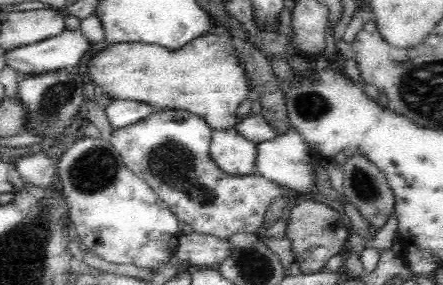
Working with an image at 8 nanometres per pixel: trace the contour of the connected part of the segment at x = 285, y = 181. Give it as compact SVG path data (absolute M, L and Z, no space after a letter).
M291 126L283 136L262 140L255 145L255 175L266 178L269 182L279 184L288 190L299 193L314 192L314 180L311 176L310 164L317 161L311 148L301 138L301 135Z

